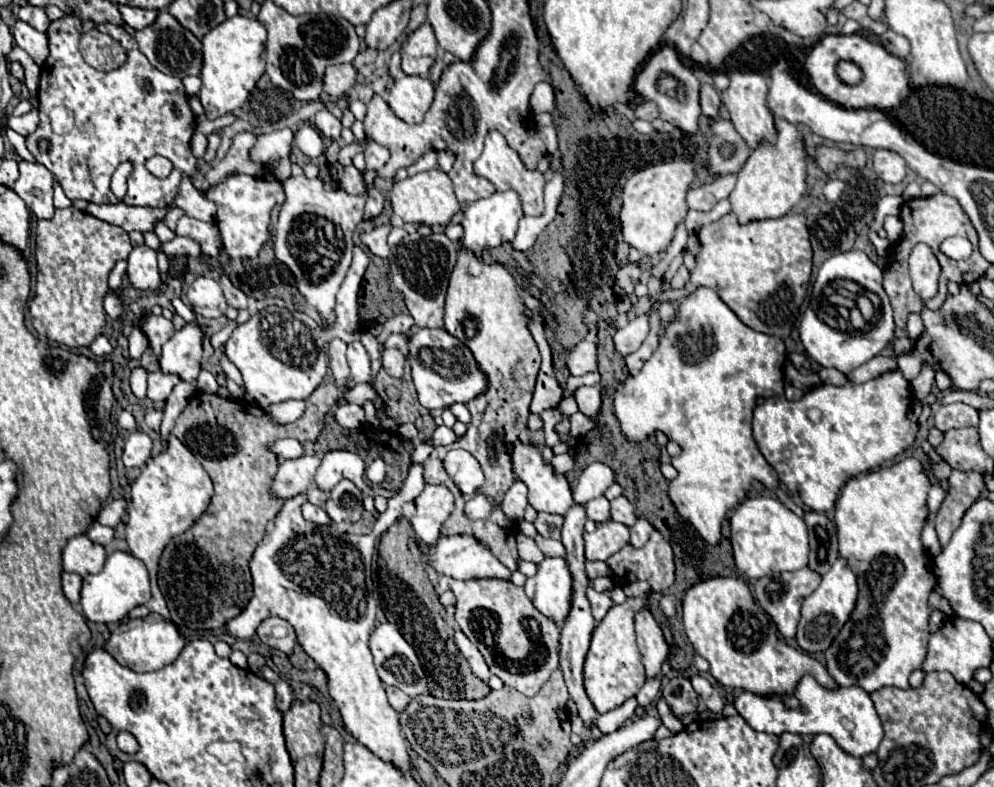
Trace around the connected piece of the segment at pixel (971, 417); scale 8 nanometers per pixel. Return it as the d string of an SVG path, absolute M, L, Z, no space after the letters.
M946 404L940 406L934 414L936 428L942 432L952 430L952 428L964 428L964 426L978 426L978 412L976 408L968 404Z

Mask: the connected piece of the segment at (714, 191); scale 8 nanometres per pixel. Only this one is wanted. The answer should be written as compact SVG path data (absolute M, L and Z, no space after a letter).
M726 174L726 176L716 178L710 184L690 190L688 192L688 208L710 210L714 204L718 204L720 200L730 196L730 192L734 190L734 184L736 184L736 174Z

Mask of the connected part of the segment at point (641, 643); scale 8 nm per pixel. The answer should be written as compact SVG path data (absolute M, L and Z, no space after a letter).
M642 610L640 614L636 614L636 636L638 650L642 654L642 664L646 668L646 678L656 678L670 648L650 610Z

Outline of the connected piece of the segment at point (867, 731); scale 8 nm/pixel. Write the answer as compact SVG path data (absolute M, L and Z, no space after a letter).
M804 676L798 684L798 700L802 708L790 710L778 698L766 698L766 696L756 696L752 692L742 692L734 700L734 708L756 732L768 732L776 736L784 732L792 732L792 734L822 734L824 732L824 734L830 734L838 742L838 746L844 748L844 752L856 758L862 758L878 750L884 738L882 724L880 724L880 718L876 714L870 694L862 690L860 686L826 690L812 676Z

